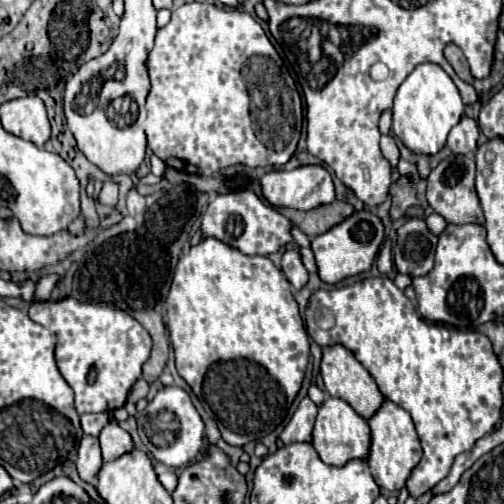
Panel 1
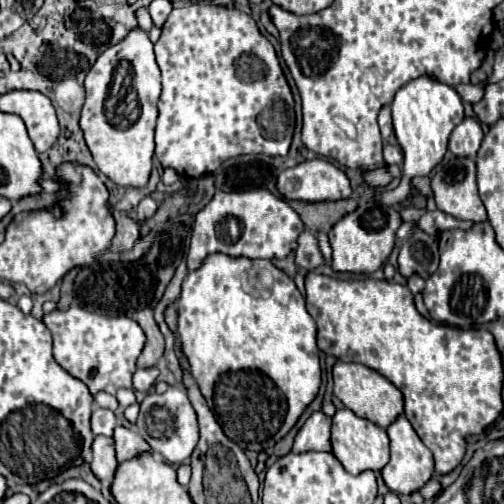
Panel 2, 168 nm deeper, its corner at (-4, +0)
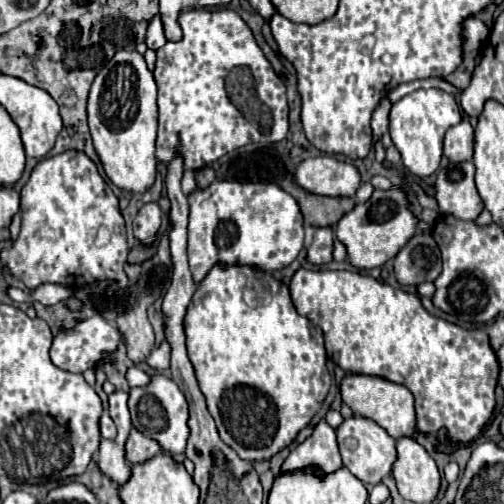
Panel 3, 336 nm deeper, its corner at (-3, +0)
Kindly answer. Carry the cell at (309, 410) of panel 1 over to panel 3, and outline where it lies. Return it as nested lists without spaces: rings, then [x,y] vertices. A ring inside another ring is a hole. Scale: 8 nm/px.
[[[325,420],[317,424],[313,434],[305,442],[301,442],[295,450],[291,450],[279,474],[303,470],[307,466],[311,466],[313,472],[319,472],[319,476],[327,476],[327,472],[335,472],[343,466],[335,430]]]

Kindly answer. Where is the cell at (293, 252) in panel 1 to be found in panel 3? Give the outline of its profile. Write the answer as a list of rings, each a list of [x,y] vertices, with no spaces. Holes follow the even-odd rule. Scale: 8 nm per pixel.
[[[317,228],[313,244],[309,246],[307,254],[311,264],[327,264],[333,260],[333,230],[331,228]]]

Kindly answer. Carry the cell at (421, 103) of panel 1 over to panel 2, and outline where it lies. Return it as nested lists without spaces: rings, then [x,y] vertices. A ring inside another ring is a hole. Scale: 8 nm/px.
[[[418,76],[416,80],[410,80],[396,92],[392,102],[392,120],[394,134],[398,138],[398,144],[402,146],[404,159],[398,187],[394,190],[375,192],[384,206],[398,205],[410,194],[410,178],[430,174],[430,170],[444,158],[448,150],[450,132],[464,120],[462,98],[452,86],[440,84],[430,76]]]

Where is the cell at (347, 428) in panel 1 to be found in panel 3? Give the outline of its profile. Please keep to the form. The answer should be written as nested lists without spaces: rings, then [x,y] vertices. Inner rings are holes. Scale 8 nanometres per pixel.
[[[351,416],[337,428],[339,452],[343,458],[343,466],[359,478],[363,484],[379,484],[387,474],[391,474],[393,462],[397,460],[395,440],[373,420],[363,416]]]

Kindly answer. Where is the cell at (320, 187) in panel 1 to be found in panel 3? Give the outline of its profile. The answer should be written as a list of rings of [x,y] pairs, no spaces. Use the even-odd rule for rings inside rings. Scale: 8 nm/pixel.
[[[315,156],[299,164],[295,182],[321,196],[355,196],[361,176],[349,162],[341,162],[331,156]]]

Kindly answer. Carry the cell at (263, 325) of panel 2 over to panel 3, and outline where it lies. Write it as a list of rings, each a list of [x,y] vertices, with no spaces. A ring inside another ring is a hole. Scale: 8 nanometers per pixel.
[[[215,266],[193,294],[183,318],[183,330],[187,354],[207,400],[207,408],[217,424],[221,440],[231,446],[239,458],[249,462],[271,460],[289,446],[321,410],[331,386],[323,332],[297,314],[289,288],[271,274],[249,266]]]

